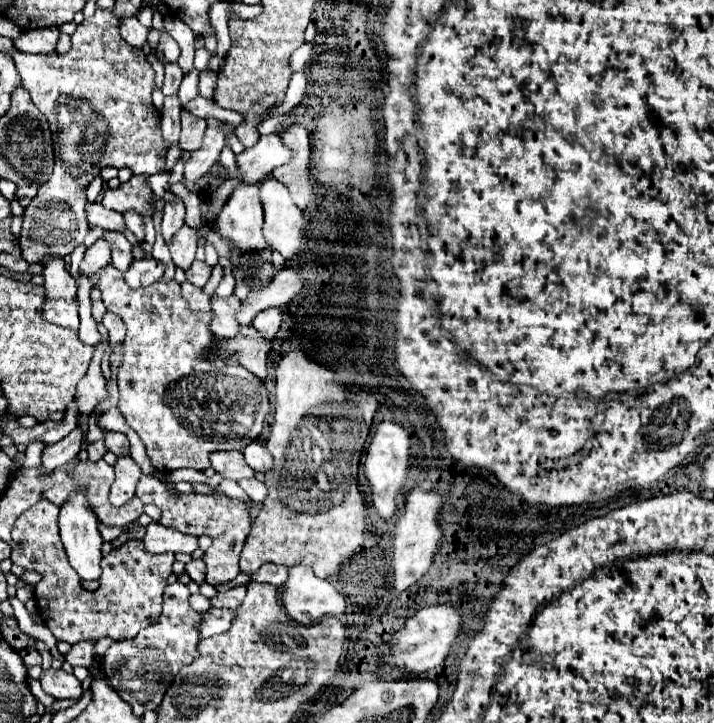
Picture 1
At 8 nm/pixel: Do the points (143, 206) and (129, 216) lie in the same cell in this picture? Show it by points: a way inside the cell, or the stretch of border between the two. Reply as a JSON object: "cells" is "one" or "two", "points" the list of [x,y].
{"cells":"two","points":[[122,214],[127,211],[136,211],[138,213],[139,218],[142,218],[144,222],[144,231],[146,232],[144,241]]}

